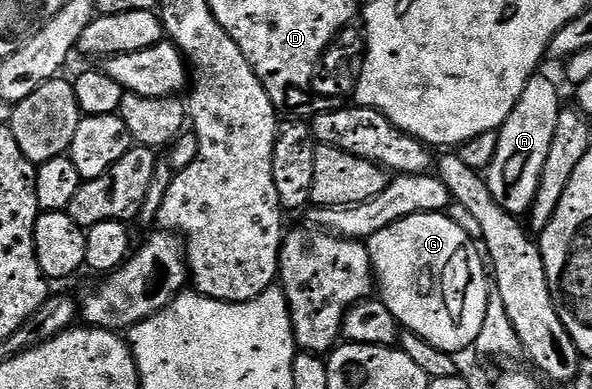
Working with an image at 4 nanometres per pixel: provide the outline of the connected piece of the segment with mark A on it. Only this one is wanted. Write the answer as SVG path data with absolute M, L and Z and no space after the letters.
M543 74L534 75L526 82L510 118L506 118L498 130L498 154L494 154L486 179L494 201L512 216L520 218L531 213L532 203L538 194L542 166L546 166L546 154L550 154L550 142L554 142L561 107L560 92L555 82Z

